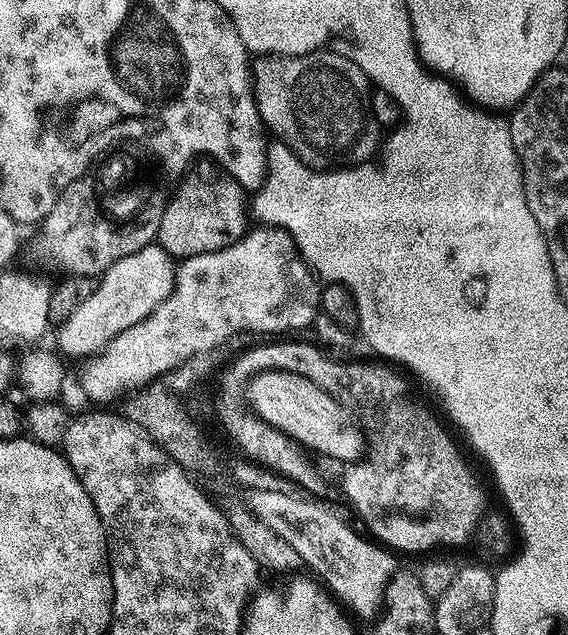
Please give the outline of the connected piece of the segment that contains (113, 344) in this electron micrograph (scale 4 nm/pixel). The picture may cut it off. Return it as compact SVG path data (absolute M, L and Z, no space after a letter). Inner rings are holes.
M277 226L258 229L244 234L241 240L229 248L182 259L175 271L173 292L169 292L165 301L152 314L145 316L145 320L133 324L133 328L125 328L125 332L109 340L103 350L82 363L83 375L79 378L79 386L84 396L92 398L95 404L111 404L107 402L114 398L122 399L128 392L143 389L163 374L177 369L185 360L189 360L189 356L205 352L227 338L246 334L283 336L287 334L286 330L303 330L306 326L308 329L321 313L320 279L299 254L294 240L286 232Z

